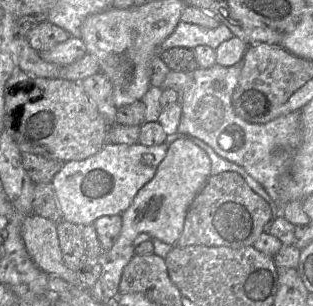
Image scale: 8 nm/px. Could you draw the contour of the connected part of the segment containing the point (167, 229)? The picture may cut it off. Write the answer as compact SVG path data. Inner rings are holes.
M189 139L174 140L159 164L153 179L135 195L122 215L122 229L111 249L99 256L100 264L115 261L122 251L132 245L141 233L148 233L171 246L176 245L184 226L188 208L211 176L211 161L207 153Z

